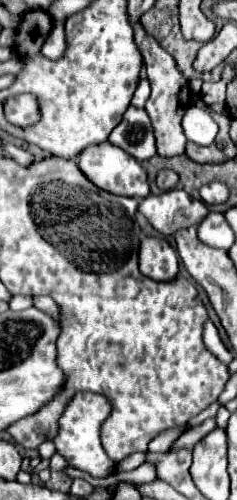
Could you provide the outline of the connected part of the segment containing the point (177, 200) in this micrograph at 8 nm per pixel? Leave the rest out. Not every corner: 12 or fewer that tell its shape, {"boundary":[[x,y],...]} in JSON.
{"boundary":[[176,189],[144,197],[138,211],[156,231],[174,231],[208,215]]}

